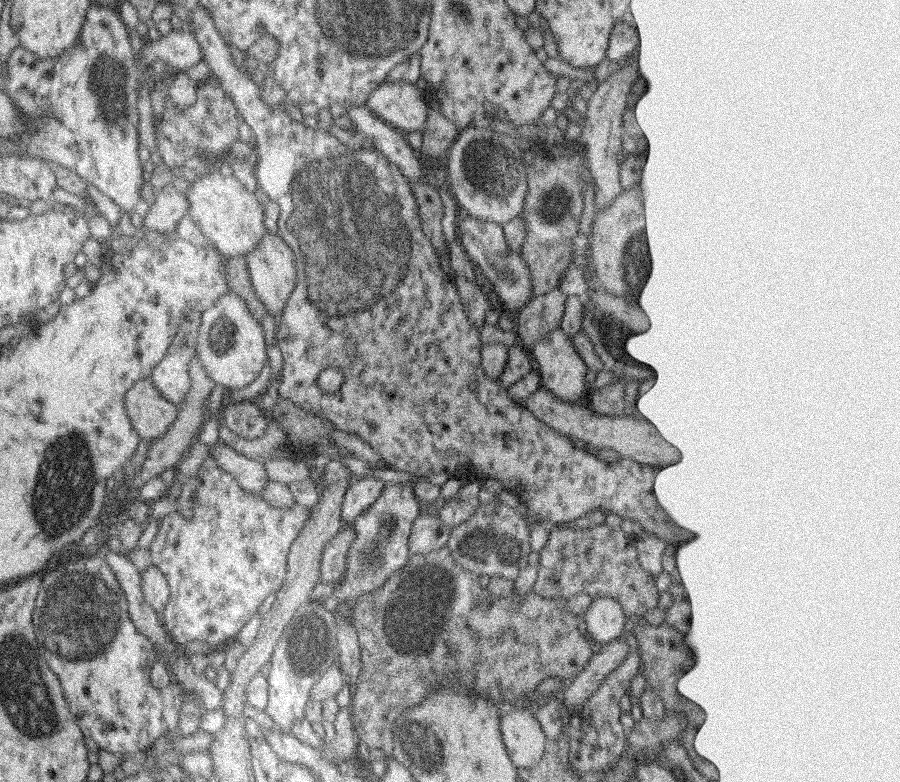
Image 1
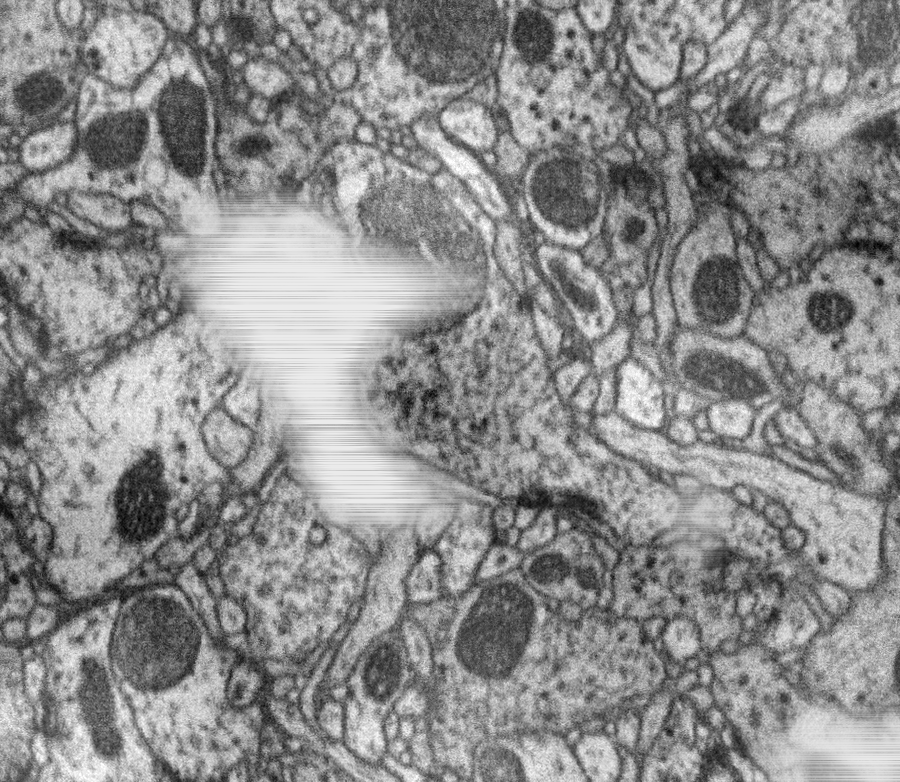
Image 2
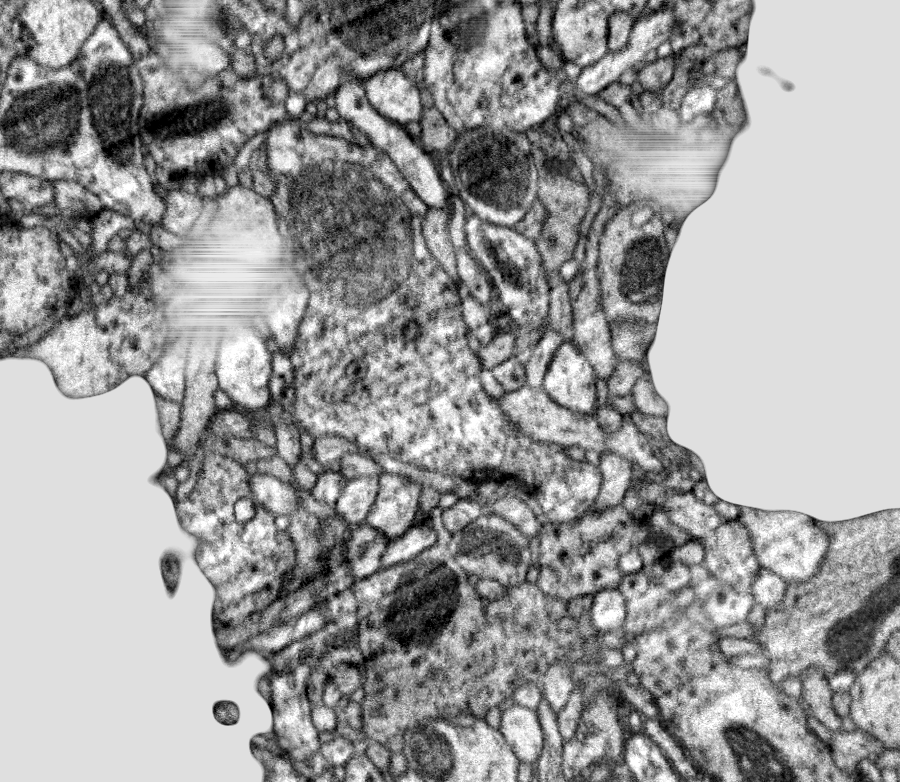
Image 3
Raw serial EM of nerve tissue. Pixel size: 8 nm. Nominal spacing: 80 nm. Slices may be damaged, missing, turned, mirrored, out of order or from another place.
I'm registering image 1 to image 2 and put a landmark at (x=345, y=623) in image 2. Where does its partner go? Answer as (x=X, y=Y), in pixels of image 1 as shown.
(x=270, y=598)

